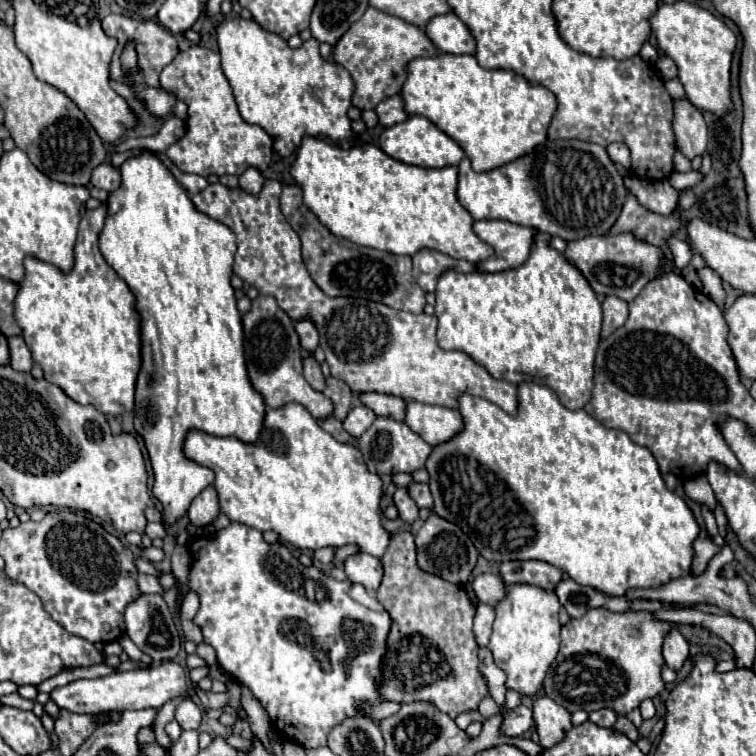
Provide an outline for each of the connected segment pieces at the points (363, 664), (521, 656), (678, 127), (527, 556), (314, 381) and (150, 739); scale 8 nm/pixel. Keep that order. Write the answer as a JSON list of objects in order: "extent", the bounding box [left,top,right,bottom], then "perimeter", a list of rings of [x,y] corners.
[{"extent":[189,522,391,748],"perimeter":[[[231,522],[231,526],[219,530],[215,536],[211,538],[203,538],[199,542],[197,548],[197,540],[189,546],[191,552],[191,570],[189,570],[189,588],[195,590],[199,594],[201,600],[201,608],[197,612],[197,616],[193,618],[193,622],[203,630],[205,642],[211,644],[217,652],[217,662],[239,682],[251,688],[253,696],[261,702],[261,706],[265,708],[265,712],[269,714],[273,726],[281,732],[281,736],[285,740],[297,742],[303,748],[321,748],[327,746],[327,736],[331,732],[331,728],[335,728],[337,724],[341,724],[347,718],[357,718],[357,716],[365,716],[365,708],[363,704],[369,702],[373,706],[385,702],[379,686],[381,686],[381,666],[383,666],[383,658],[387,652],[387,636],[391,630],[391,618],[387,614],[387,610],[377,610],[381,606],[377,606],[377,602],[369,602],[367,606],[357,602],[353,596],[349,596],[349,590],[353,584],[349,582],[339,582],[331,576],[325,576],[317,566],[301,566],[299,562],[291,556],[291,552],[285,548],[285,544],[267,544],[261,536],[259,530],[249,528],[245,524],[239,522]]]},{"extent":[489,584,561,698],"perimeter":[[[531,584],[509,586],[509,594],[505,596],[505,600],[501,600],[495,606],[495,622],[493,622],[493,634],[489,640],[489,650],[493,652],[495,664],[507,676],[505,688],[515,690],[521,696],[529,696],[529,698],[537,696],[543,690],[543,678],[559,652],[559,630],[561,630],[559,608],[561,608],[561,604],[559,604],[557,596],[553,596],[553,592],[547,592],[543,588],[533,588]]]},{"extent":[673,100,707,160],"perimeter":[[[675,100],[675,120],[673,130],[677,138],[677,148],[693,160],[695,156],[703,156],[707,148],[707,124],[703,114],[689,100]]]},{"extent":[425,382,701,596],"perimeter":[[[525,382],[519,386],[519,414],[517,416],[503,412],[499,406],[489,404],[489,400],[479,400],[477,396],[469,396],[469,394],[459,398],[459,412],[465,422],[463,432],[459,436],[455,436],[453,440],[435,446],[425,468],[431,476],[429,486],[431,486],[431,494],[435,500],[433,512],[437,512],[445,520],[455,522],[473,540],[475,548],[479,550],[479,554],[483,558],[493,560],[493,562],[543,560],[543,562],[557,566],[559,570],[567,572],[577,584],[591,586],[607,596],[625,596],[631,588],[655,590],[661,584],[667,584],[669,580],[679,578],[681,574],[691,574],[691,564],[695,558],[693,542],[697,540],[701,528],[699,528],[693,512],[685,504],[685,500],[681,496],[677,496],[675,492],[667,490],[653,454],[645,446],[635,444],[623,430],[603,426],[593,416],[589,416],[585,410],[565,408],[557,400],[555,392],[549,386],[533,384],[533,382]]]},{"extent":[303,354,323,390],"perimeter":[[[307,354],[303,360],[303,372],[305,372],[305,380],[315,388],[315,390],[323,390],[323,374],[321,374],[321,366],[319,362],[313,358],[313,354]]]},{"extent":[137,724,157,748],"perimeter":[[[153,724],[151,726],[145,726],[145,728],[141,728],[139,732],[137,732],[137,744],[139,744],[139,748],[141,746],[147,746],[147,744],[155,744],[157,740],[155,740],[155,732],[153,732]]]}]

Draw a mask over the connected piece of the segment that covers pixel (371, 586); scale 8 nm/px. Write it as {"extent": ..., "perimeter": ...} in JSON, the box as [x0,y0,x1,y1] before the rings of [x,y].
{"extent":[345,552,383,594],"perimeter":[[[357,552],[345,560],[345,574],[351,582],[361,584],[369,594],[375,594],[383,578],[383,564],[375,556]]]}

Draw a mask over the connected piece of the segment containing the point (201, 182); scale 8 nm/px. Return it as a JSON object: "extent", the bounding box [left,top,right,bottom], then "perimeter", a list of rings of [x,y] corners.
{"extent":[158,153,208,195],"perimeter":[[[158,153],[158,156],[190,195],[199,193],[208,186],[208,181],[205,177],[183,173],[164,153]]]}

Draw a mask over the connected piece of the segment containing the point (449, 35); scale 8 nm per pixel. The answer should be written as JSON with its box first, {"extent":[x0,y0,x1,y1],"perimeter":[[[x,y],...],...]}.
{"extent":[425,12,477,54],"perimeter":[[[453,12],[435,16],[427,24],[425,32],[441,52],[449,52],[449,54],[475,54],[477,52],[477,42],[473,34],[461,22],[461,18]]]}

